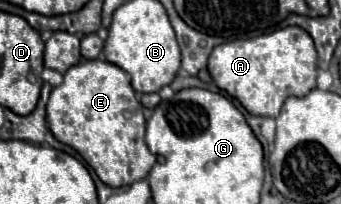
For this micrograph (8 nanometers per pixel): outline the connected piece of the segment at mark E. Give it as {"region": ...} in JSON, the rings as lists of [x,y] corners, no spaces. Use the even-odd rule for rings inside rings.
{"region":[[[83,60],[63,74],[63,82],[51,90],[47,122],[53,136],[75,148],[107,186],[129,186],[145,178],[155,164],[155,154],[147,150],[143,138],[143,106],[135,96],[129,74],[107,60]]]}

